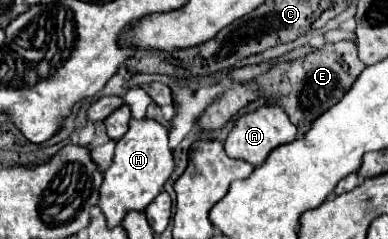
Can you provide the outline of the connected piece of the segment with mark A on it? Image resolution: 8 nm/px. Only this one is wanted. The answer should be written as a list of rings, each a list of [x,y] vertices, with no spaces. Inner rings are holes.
[[[262,105],[242,117],[236,119],[234,123],[234,129],[228,133],[226,141],[224,141],[224,147],[226,147],[226,153],[230,157],[236,157],[236,159],[246,159],[250,163],[254,163],[256,167],[264,163],[264,159],[268,157],[268,153],[282,145],[282,143],[290,143],[296,139],[296,125],[292,125],[288,113],[284,111],[284,107],[280,105]]]

